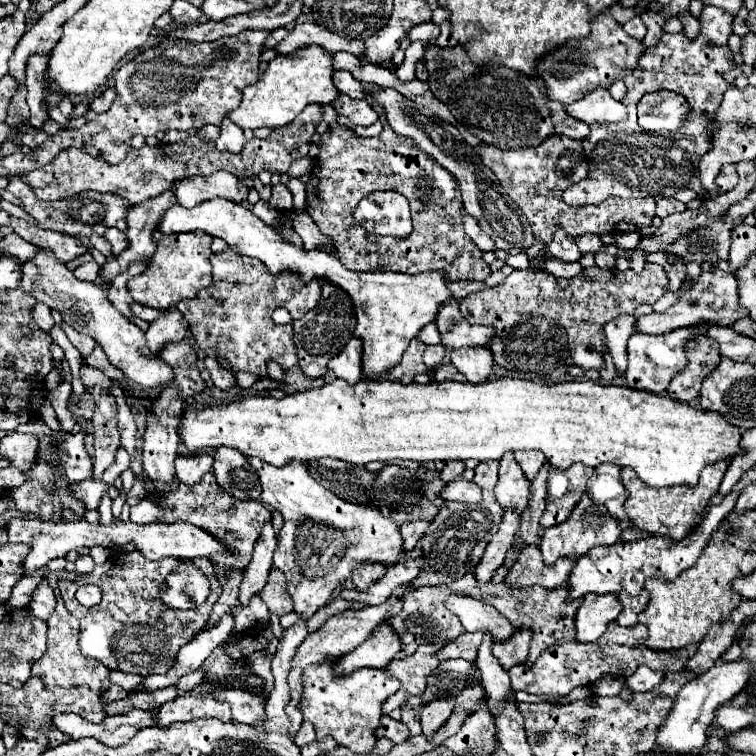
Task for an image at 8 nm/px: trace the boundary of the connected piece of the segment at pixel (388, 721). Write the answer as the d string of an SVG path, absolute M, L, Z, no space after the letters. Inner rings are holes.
M383 715L381 725L377 727L375 735L377 737L387 737L393 743L401 743L401 741L409 739L409 729L407 729L405 723L401 723L401 721L397 721L397 719L389 717L389 715Z

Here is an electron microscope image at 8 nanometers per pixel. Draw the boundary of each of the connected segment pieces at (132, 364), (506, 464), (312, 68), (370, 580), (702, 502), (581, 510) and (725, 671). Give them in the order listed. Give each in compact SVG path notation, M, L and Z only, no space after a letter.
M37 249L35 257L23 263L23 279L21 287L25 293L35 297L37 301L45 303L47 307L59 311L63 315L63 321L71 327L75 327L81 333L87 333L97 343L101 343L103 351L107 353L109 361L125 373L125 377L141 387L161 387L169 379L173 379L173 371L167 363L163 363L157 357L147 357L147 345L143 331L131 323L127 317L123 317L109 301L101 287L97 287L91 281L81 281L73 275L73 271L67 269L65 263L59 263L55 255L47 249Z
M513 453L503 455L499 463L501 467L499 467L499 483L495 487L495 497L503 507L515 507L517 511L523 511L527 507L531 483L523 475Z
M319 45L303 47L289 55L277 55L269 67L263 71L257 83L245 87L241 105L227 113L227 117L241 129L259 129L259 127L281 127L291 123L307 105L319 103L327 105L339 97L337 87L331 83L333 65L331 55Z
M365 563L359 569L353 571L351 581L357 585L359 591L367 591L373 583L377 583L379 579L383 579L387 573L387 565L383 563Z
M719 461L711 467L705 467L705 471L699 477L697 487L669 487L669 489L651 489L635 475L635 471L631 471L629 467L623 467L621 469L621 481L623 481L625 489L629 491L629 497L625 501L625 513L631 521L631 525L639 531L647 531L651 535L667 537L673 543L683 539L699 523L701 513L709 505L711 497L717 495L719 483L727 471L727 465L729 465L727 461Z
M585 493L581 497L581 501L575 505L571 517L559 525L553 525L549 529L545 529L545 535L541 539L541 553L543 553L543 563L545 565L553 565L559 557L573 557L579 559L581 555L587 555L587 551L591 551L593 547L599 545L613 545L617 543L621 537L621 525L619 519L611 517L609 513L599 513L597 505L591 503L591 497Z
M737 659L731 663L717 663L717 667L711 667L707 673L697 675L693 681L685 683L675 699L673 709L669 711L667 719L663 721L663 727L659 727L657 731L657 747L661 747L663 751L669 753L699 753L705 743L707 743L707 735L705 735L705 727L713 721L713 713L715 709L729 701L735 693L739 693L749 677L749 663L745 659Z

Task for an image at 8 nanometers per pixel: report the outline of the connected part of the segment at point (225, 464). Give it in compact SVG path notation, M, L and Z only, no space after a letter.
M219 447L213 455L213 473L217 483L235 499L259 499L259 477L255 475L253 467L247 463L247 457L235 449Z

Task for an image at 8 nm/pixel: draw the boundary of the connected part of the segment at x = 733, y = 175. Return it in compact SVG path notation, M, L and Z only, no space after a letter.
M727 165L727 167L723 167L723 171L721 171L719 177L717 177L719 193L727 193L727 191L731 191L731 189L737 185L737 181L739 181L739 175L737 175L737 171L735 171L735 165Z

